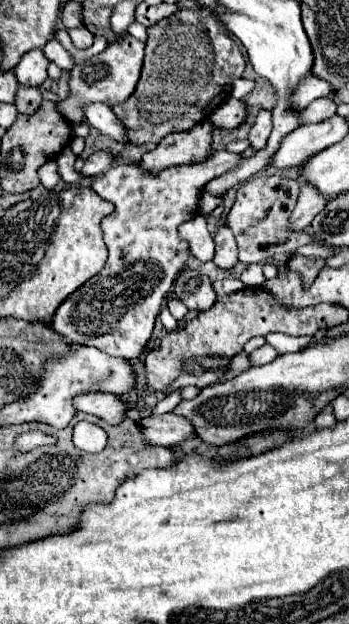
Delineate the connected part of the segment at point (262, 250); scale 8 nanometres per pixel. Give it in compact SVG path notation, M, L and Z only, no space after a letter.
M274 174L252 176L252 180L238 188L236 202L226 214L226 226L234 232L242 264L274 264L280 268L288 264L300 246L312 242L312 234L306 230L290 232L290 214L296 206L298 190L298 180L288 180Z

